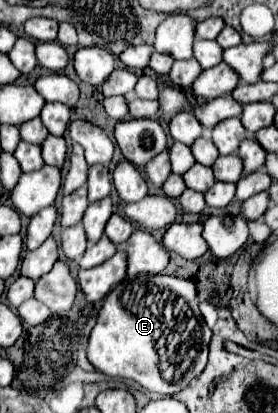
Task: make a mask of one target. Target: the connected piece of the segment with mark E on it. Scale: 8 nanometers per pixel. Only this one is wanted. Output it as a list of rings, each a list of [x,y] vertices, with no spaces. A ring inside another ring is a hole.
[[[135,276],[119,282],[103,300],[103,306],[97,314],[95,328],[91,330],[87,358],[95,366],[95,370],[139,382],[143,388],[151,392],[159,392],[163,396],[177,394],[185,388],[185,382],[203,372],[207,364],[211,330],[207,328],[199,306],[197,306],[197,288],[191,280],[183,280],[177,276]],[[177,318],[195,318],[193,322],[177,322]]]

